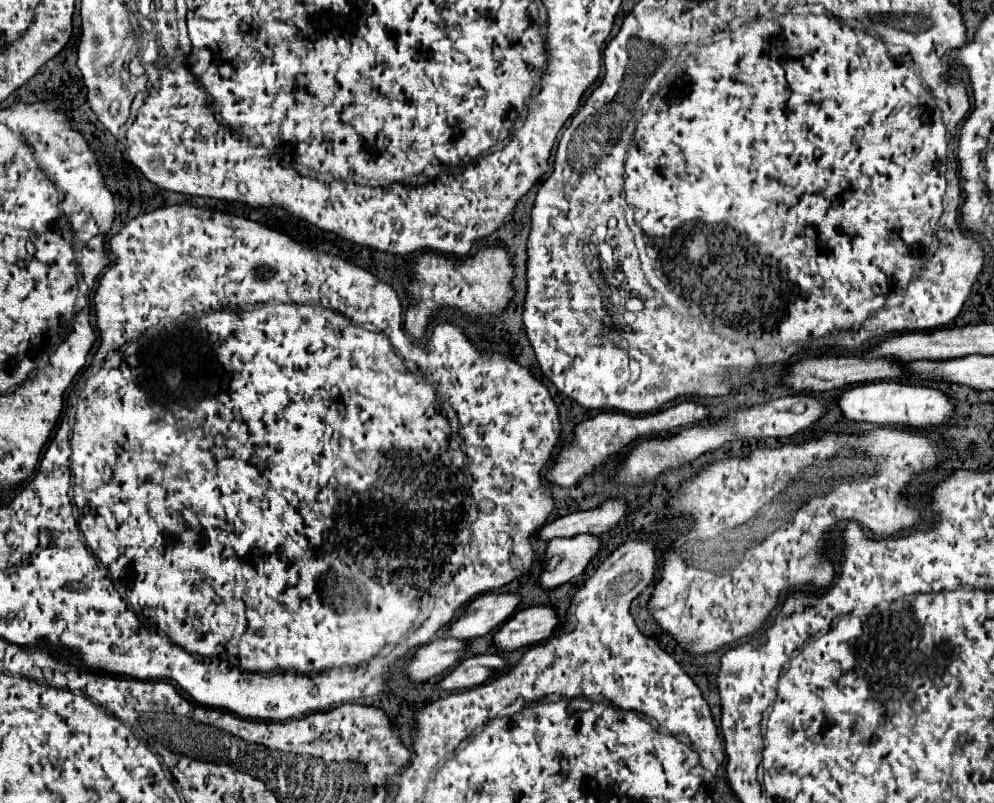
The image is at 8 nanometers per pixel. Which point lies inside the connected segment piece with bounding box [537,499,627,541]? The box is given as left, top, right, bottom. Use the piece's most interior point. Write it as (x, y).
(597, 521)

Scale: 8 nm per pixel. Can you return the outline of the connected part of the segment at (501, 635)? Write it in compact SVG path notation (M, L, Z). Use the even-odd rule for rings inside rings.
M547 605L517 611L493 635L493 645L497 647L497 651L503 651L503 653L537 645L539 641L545 641L551 637L557 623L559 621L555 611Z

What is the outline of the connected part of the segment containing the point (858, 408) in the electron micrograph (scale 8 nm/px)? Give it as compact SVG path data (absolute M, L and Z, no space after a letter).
M873 381L845 389L839 395L837 405L847 419L869 421L877 425L905 423L915 427L927 427L927 425L941 425L953 417L953 403L945 393L941 393L939 389L903 383L903 381Z

